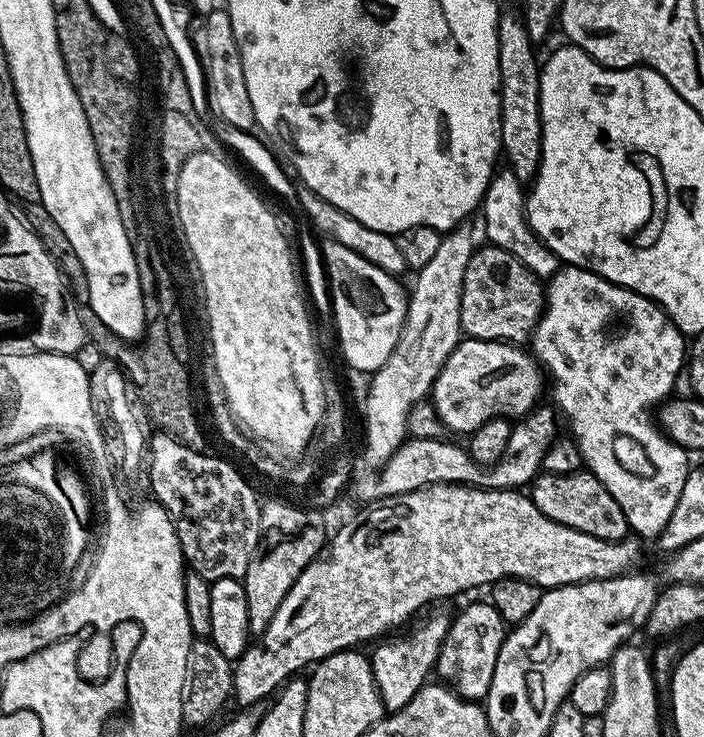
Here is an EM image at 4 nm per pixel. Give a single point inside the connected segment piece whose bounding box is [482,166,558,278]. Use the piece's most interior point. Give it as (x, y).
(504, 205)

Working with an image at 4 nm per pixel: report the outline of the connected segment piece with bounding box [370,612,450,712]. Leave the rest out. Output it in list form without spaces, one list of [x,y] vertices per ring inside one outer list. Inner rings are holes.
[[[436,612],[425,624],[418,625],[413,632],[408,632],[397,640],[385,639],[373,647],[377,647],[370,652],[374,682],[388,712],[402,710],[402,706],[406,706],[406,702],[410,702],[410,698],[414,698],[414,694],[418,694],[418,690],[422,690],[424,685],[429,683],[436,659],[442,650],[442,642],[448,633],[449,623],[450,616],[444,612]]]

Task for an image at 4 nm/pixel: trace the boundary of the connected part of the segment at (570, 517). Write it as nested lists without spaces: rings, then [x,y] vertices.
[[[587,470],[570,474],[544,472],[532,481],[530,495],[534,506],[538,506],[546,518],[554,518],[554,522],[562,522],[562,526],[582,530],[582,534],[594,534],[594,538],[603,540],[623,540],[629,535],[622,506],[610,498],[610,490],[606,490],[606,486],[602,486],[602,482],[598,482],[598,478]]]

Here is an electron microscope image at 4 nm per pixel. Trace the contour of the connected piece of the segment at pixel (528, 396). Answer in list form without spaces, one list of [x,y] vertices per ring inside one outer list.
[[[464,338],[432,383],[430,403],[447,431],[471,434],[493,416],[519,418],[531,412],[543,388],[546,376],[531,351],[503,340]]]

